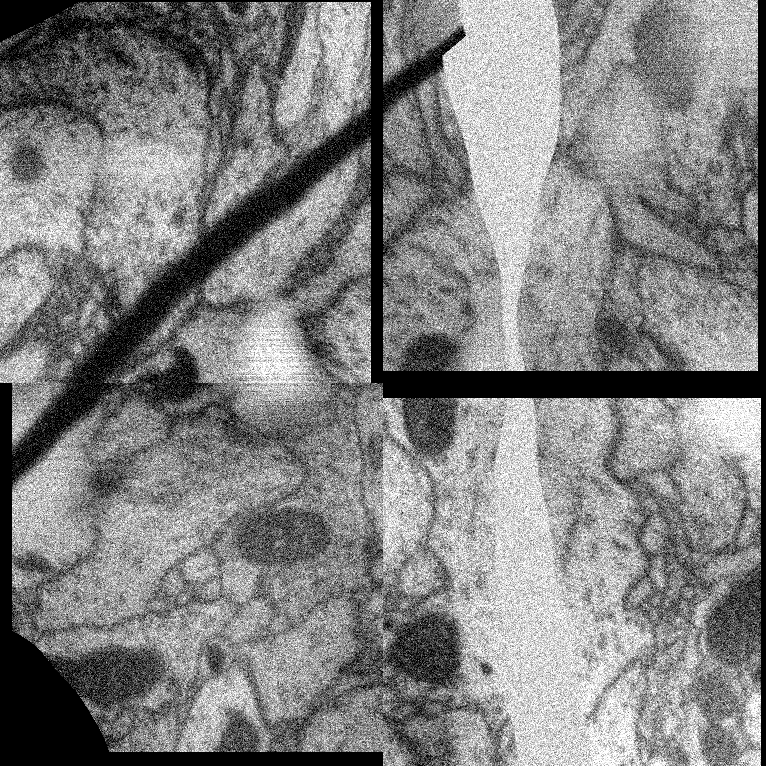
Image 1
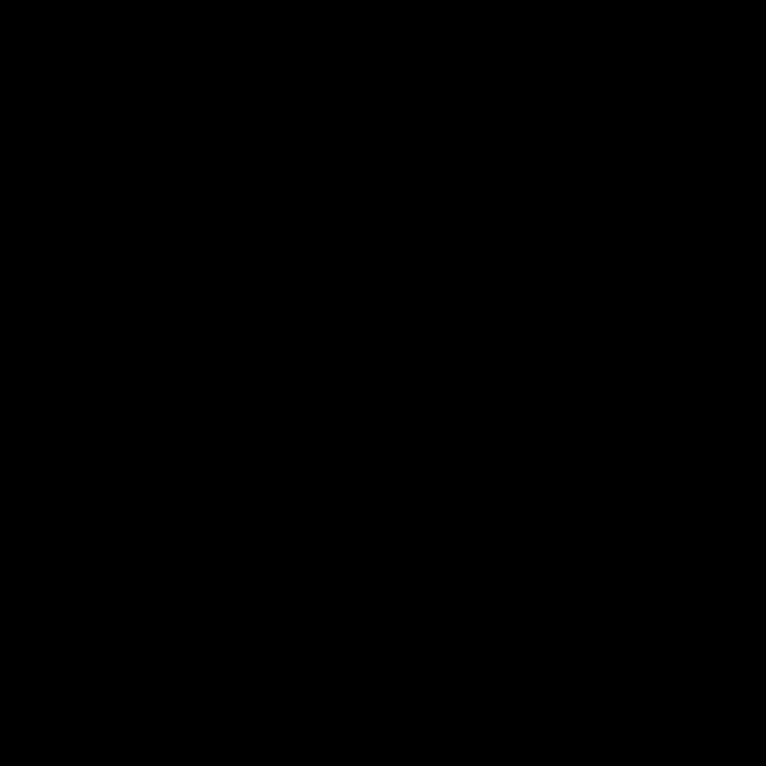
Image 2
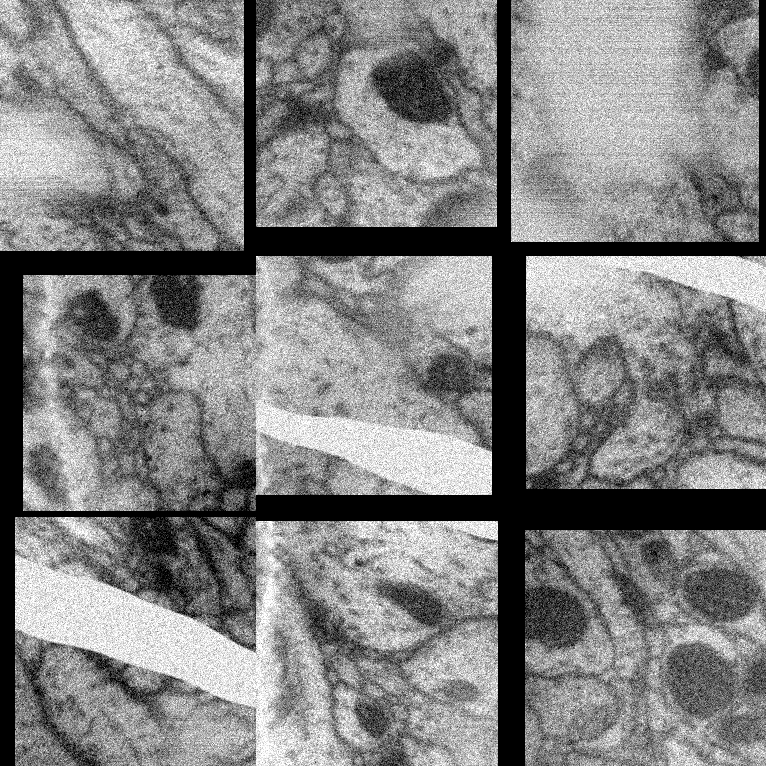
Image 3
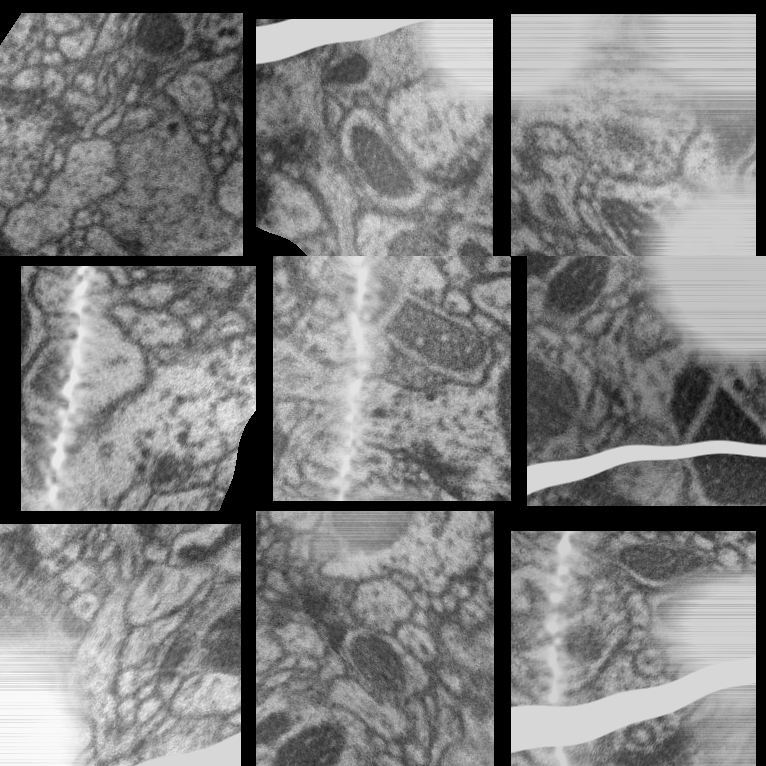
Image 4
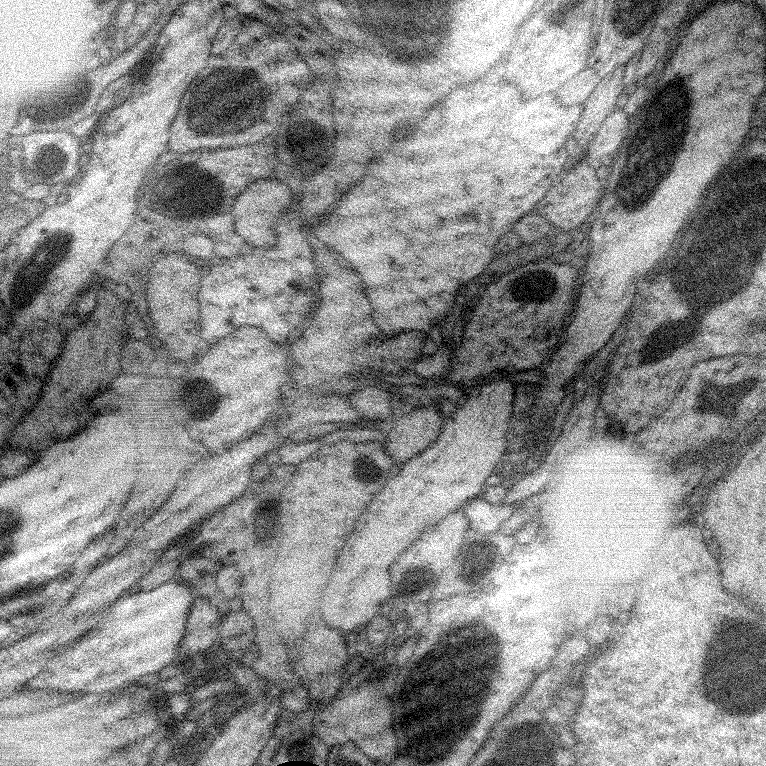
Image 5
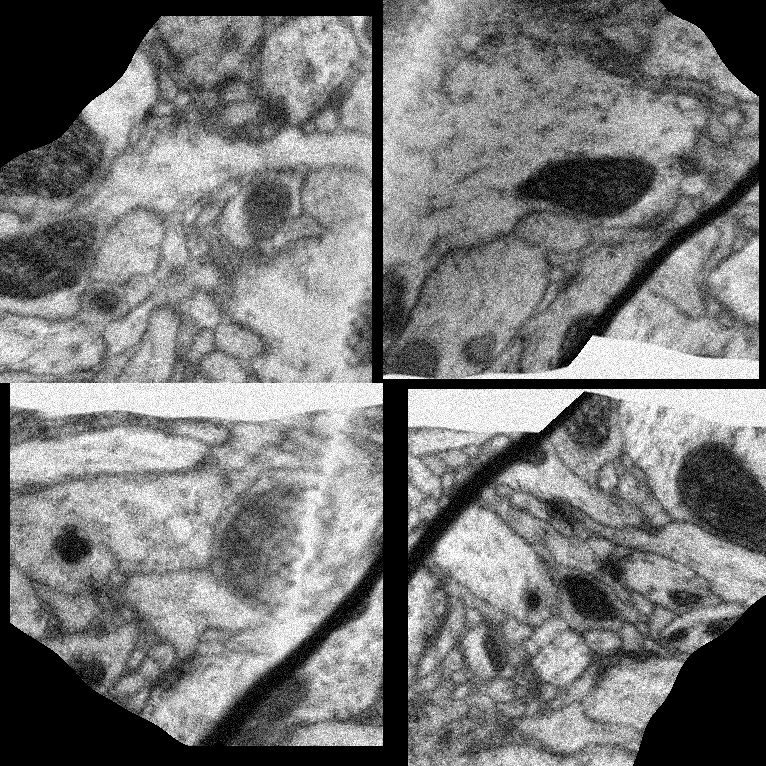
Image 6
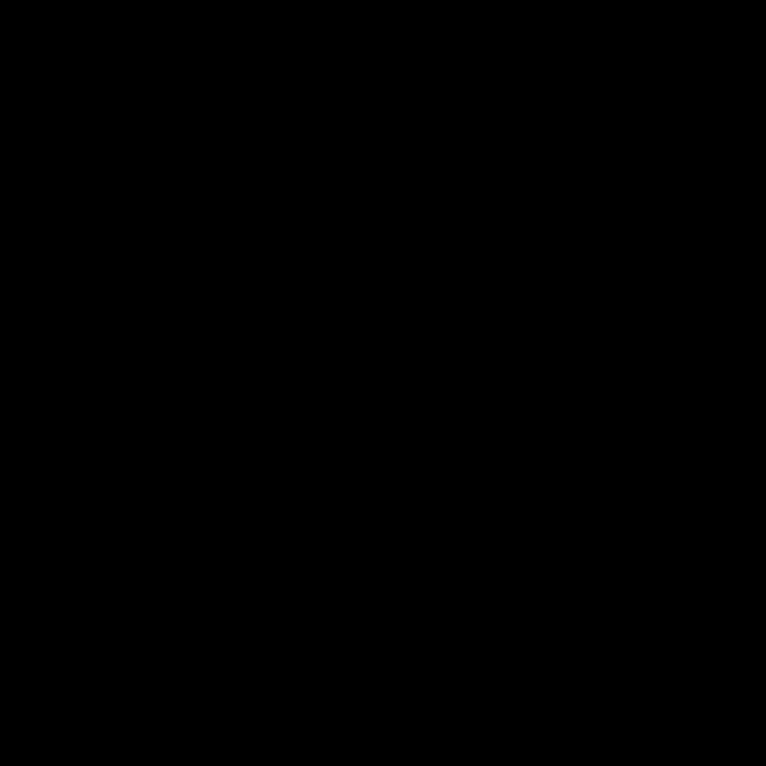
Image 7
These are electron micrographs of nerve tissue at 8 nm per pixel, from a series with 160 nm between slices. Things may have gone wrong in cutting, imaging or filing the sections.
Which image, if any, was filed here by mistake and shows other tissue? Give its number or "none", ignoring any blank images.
4

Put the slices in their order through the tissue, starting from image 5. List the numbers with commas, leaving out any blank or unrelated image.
5, 3, 1, 6

